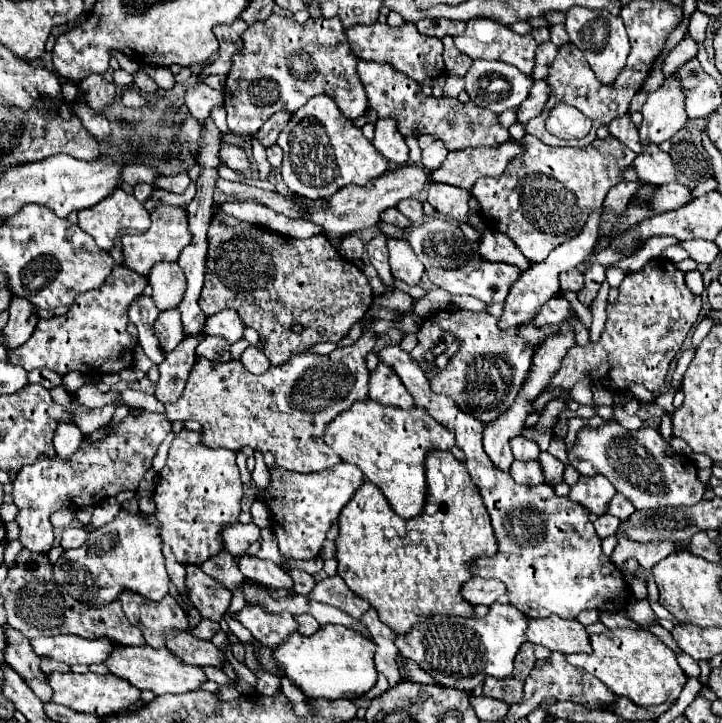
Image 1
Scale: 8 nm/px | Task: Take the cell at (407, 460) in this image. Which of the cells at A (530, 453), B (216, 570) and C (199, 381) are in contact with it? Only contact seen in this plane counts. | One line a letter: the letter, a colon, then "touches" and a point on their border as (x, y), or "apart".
A: apart
B: apart
C: touches (333, 421)

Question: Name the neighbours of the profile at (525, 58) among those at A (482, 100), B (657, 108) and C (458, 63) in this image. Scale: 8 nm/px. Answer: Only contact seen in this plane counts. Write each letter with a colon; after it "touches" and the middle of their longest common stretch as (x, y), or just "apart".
A: touches (504, 62)
B: apart
C: touches (461, 50)

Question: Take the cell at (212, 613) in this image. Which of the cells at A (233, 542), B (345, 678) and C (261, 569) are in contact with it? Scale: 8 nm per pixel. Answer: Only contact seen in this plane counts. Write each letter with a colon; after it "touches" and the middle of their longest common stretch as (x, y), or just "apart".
A: apart
B: apart
C: apart

